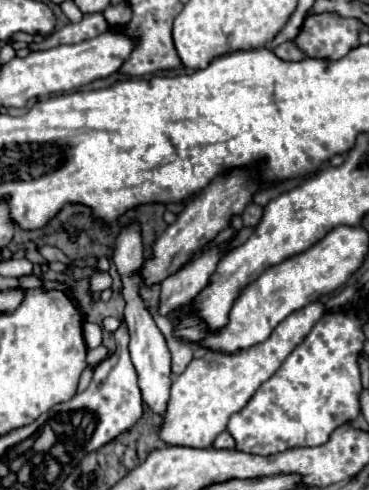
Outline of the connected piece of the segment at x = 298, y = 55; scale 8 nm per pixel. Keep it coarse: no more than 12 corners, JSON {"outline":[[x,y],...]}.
{"outline":[[293,40],[277,46],[277,58],[285,62],[299,62],[305,58]]}

